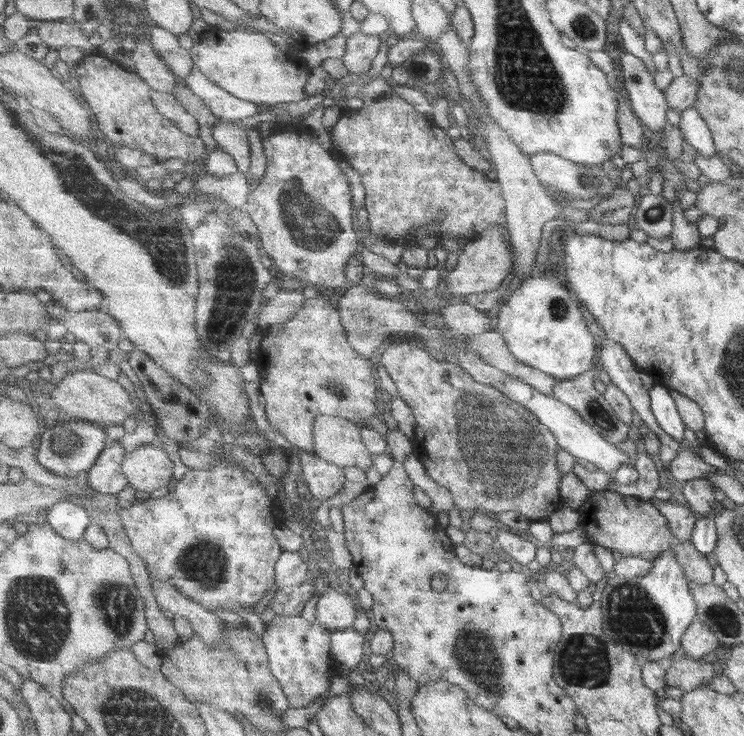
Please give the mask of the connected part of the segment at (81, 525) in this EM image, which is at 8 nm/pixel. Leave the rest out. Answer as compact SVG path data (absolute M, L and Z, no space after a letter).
M67 498L60 500L46 517L56 533L69 541L84 539L88 526L93 523L85 506Z

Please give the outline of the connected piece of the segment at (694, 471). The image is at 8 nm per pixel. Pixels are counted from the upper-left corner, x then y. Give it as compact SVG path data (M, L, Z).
M683 445L677 456L668 466L674 482L702 480L703 476L713 473L713 466L705 464L700 456L697 456L689 446Z

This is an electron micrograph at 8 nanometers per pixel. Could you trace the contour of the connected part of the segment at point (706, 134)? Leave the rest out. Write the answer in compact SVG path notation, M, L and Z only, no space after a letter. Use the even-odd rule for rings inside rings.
M689 107L682 110L679 116L677 128L680 130L684 142L692 146L693 150L696 150L696 154L705 158L715 155L717 152L714 149L710 130L699 113L693 107Z

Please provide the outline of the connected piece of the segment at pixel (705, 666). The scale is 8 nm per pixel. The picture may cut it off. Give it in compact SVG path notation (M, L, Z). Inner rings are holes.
M682 651L669 656L669 658L673 659L673 662L664 671L665 685L679 688L683 693L696 688L708 687L711 677L718 670L713 663L689 658Z

